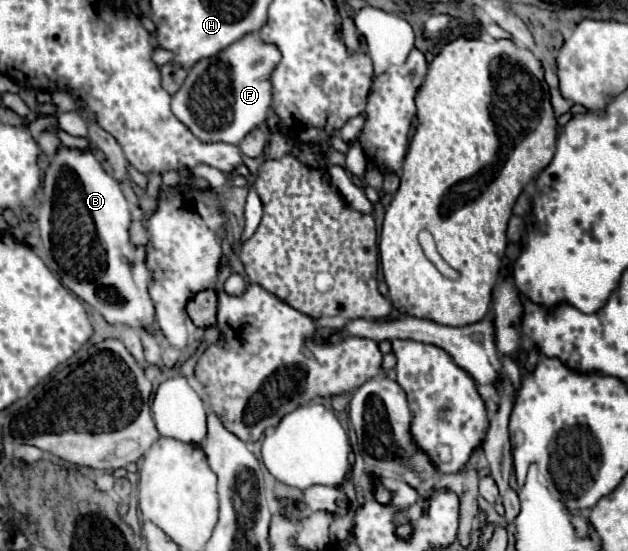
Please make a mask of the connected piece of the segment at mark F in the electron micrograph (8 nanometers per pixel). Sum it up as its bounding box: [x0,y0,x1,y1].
[172,32,280,142]

